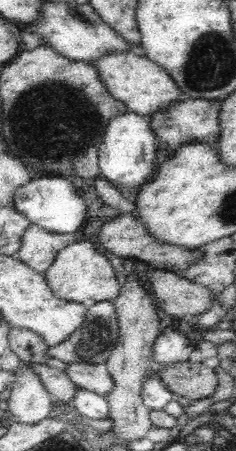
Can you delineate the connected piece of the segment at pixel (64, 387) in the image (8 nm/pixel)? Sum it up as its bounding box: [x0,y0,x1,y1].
[24,362,80,402]

